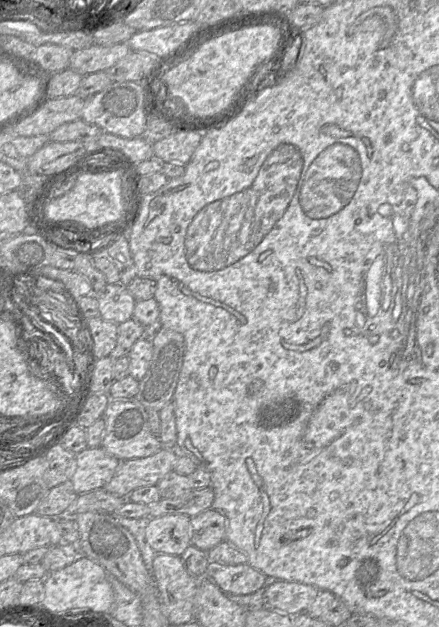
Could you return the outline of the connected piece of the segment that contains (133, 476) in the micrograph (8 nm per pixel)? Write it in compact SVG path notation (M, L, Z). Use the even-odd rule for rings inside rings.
M161 448L155 454L120 461L109 482L103 487L120 497L127 497L137 488L153 486L174 470L179 452L176 449Z

